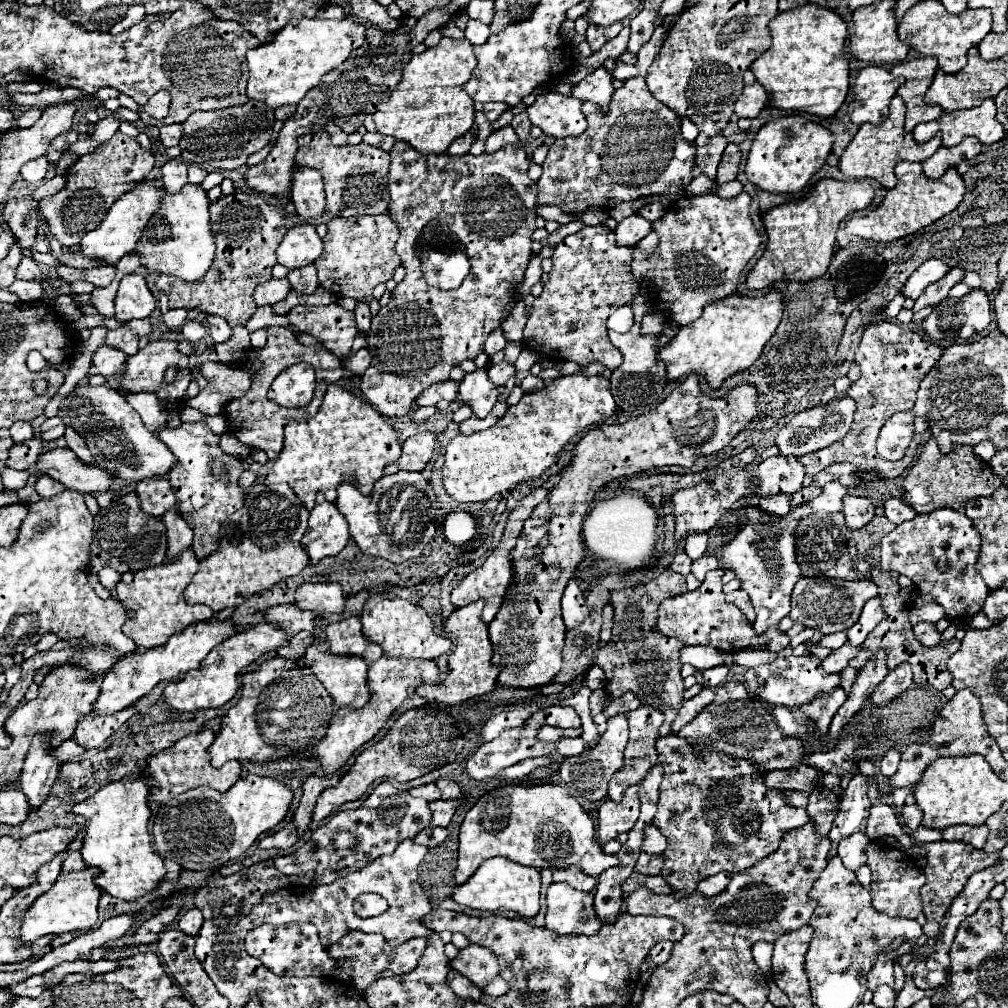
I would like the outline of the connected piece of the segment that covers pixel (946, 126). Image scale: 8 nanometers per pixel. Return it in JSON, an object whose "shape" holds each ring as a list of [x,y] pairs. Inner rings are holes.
{"shape":[[[985,100],[971,110],[957,110],[943,114],[935,122],[921,122],[915,126],[913,136],[917,142],[927,142],[941,132],[943,146],[955,146],[965,136],[975,136],[981,144],[999,142],[1005,136],[1003,126],[995,120],[995,102]]]}

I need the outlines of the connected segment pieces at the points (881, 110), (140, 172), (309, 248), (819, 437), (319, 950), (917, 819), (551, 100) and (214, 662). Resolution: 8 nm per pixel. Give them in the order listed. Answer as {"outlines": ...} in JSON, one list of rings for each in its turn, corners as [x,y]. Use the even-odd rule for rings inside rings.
{"outlines":[[[[867,66],[859,72],[849,102],[849,118],[853,124],[881,124],[889,110],[889,100],[895,96],[899,80],[881,66]]],[[[115,132],[109,142],[103,142],[93,152],[81,156],[65,172],[65,188],[61,192],[43,198],[41,214],[49,224],[51,236],[63,246],[77,246],[85,232],[97,228],[103,222],[113,202],[117,202],[123,194],[141,184],[149,176],[153,166],[155,156],[151,152],[145,152],[135,138]]],[[[297,224],[287,230],[279,248],[277,262],[291,268],[313,264],[323,254],[323,242],[313,224]]],[[[843,396],[843,398],[833,398],[831,402],[827,402],[823,406],[813,406],[813,408],[807,408],[803,412],[795,414],[793,420],[789,424],[785,424],[775,438],[779,452],[783,456],[799,458],[803,454],[831,446],[835,440],[841,440],[847,434],[847,430],[851,428],[853,412],[855,412],[855,402],[851,402],[851,398],[847,398],[847,396]]],[[[259,924],[247,932],[245,938],[247,954],[259,958],[271,972],[283,976],[321,976],[329,978],[333,960],[319,942],[319,934],[313,924]]],[[[905,806],[901,814],[903,814],[905,826],[907,826],[909,830],[915,830],[915,828],[921,824],[921,818],[923,818],[923,814],[921,814],[921,810],[919,810],[917,806]]],[[[553,90],[537,96],[535,102],[527,106],[527,116],[533,126],[539,126],[547,136],[555,138],[579,136],[587,128],[581,100]]],[[[267,622],[255,624],[255,626],[251,626],[243,632],[233,634],[225,642],[217,644],[207,654],[207,658],[201,662],[201,666],[197,670],[189,672],[183,680],[171,684],[173,688],[163,692],[165,704],[169,704],[171,708],[175,708],[179,712],[195,712],[195,710],[201,710],[201,708],[219,708],[219,706],[223,706],[225,702],[229,702],[235,696],[235,692],[239,688],[237,676],[241,672],[245,672],[245,666],[255,662],[259,656],[285,646],[287,640],[289,638],[287,638],[287,634],[283,634],[283,630],[279,630],[277,626],[271,626]],[[197,678],[199,678],[199,686],[197,686],[197,682],[193,684],[193,680],[197,680]]]]}

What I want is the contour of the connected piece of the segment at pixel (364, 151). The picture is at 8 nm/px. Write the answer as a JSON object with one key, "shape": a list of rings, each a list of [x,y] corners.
{"shape":[[[327,132],[313,134],[311,144],[297,150],[297,166],[311,166],[319,170],[325,178],[327,194],[327,212],[331,216],[365,216],[365,214],[383,214],[389,208],[387,194],[387,170],[389,154],[381,148],[369,146],[365,142],[357,146],[335,146]]]}

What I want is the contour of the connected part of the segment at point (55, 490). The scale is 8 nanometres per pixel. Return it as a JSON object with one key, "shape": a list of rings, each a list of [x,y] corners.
{"shape":[[[39,476],[39,480],[37,480],[37,494],[43,496],[43,498],[55,498],[55,496],[61,494],[63,490],[65,490],[63,484],[53,482],[53,480],[47,478],[47,476]]]}

